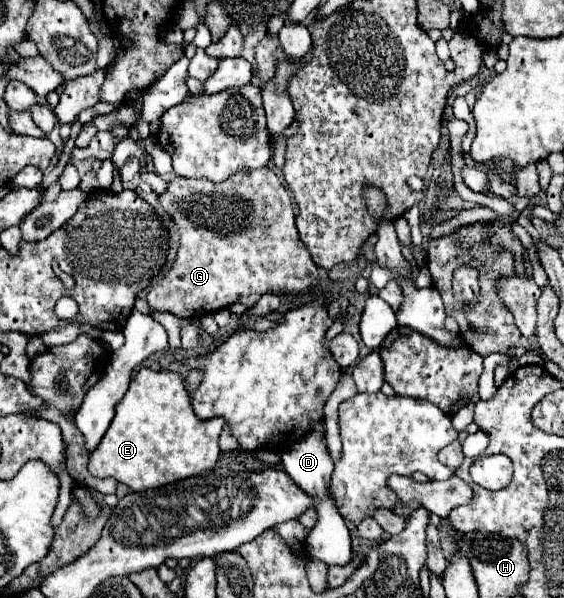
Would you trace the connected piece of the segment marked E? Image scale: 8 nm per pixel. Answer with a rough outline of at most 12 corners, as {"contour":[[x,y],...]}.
{"contour":[[141,368],[87,468],[133,492],[211,470],[223,418]]}

